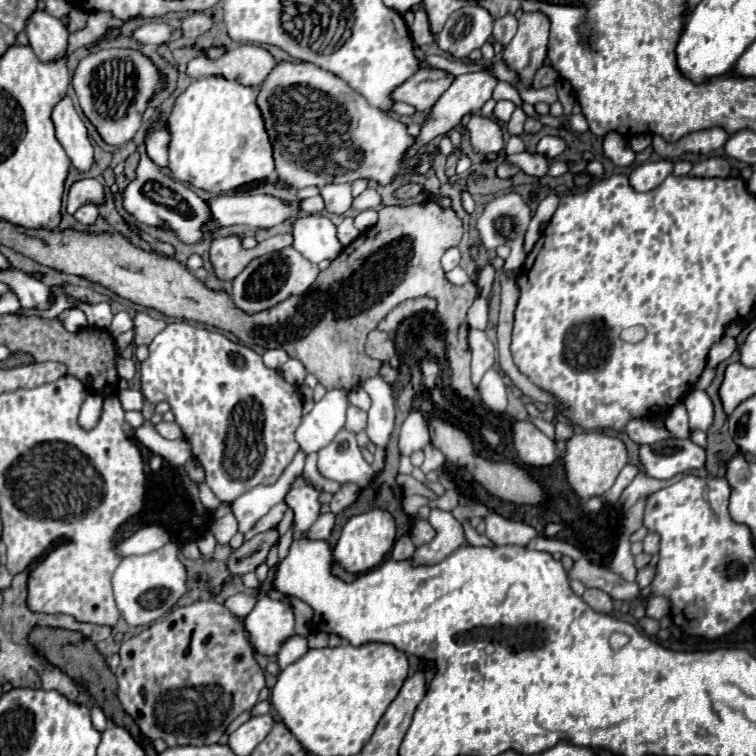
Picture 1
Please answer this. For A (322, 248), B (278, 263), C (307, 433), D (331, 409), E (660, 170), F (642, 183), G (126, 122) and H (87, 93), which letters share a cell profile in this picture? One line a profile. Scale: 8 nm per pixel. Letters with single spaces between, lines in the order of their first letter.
A
B
C D
E F
G H

